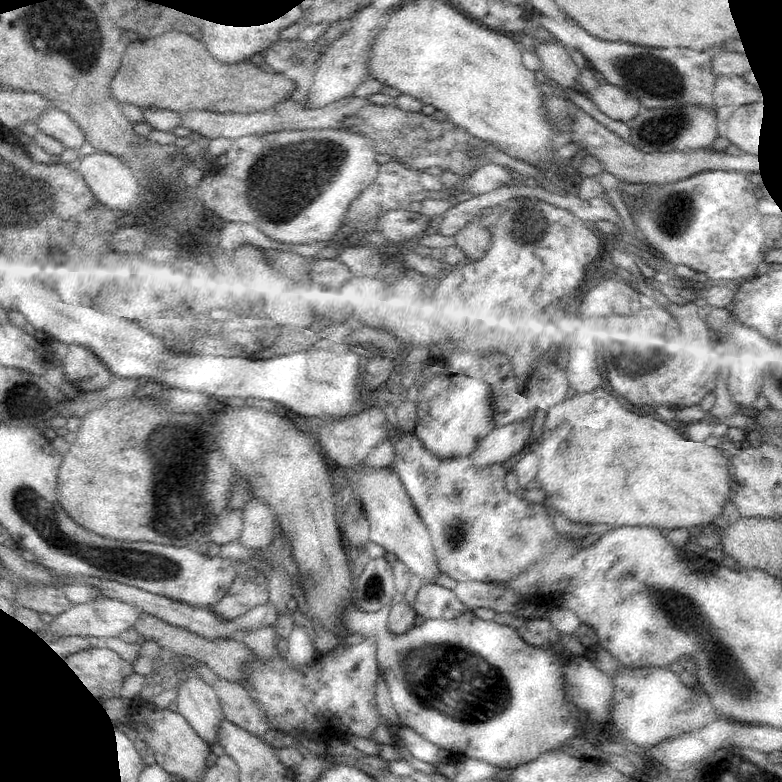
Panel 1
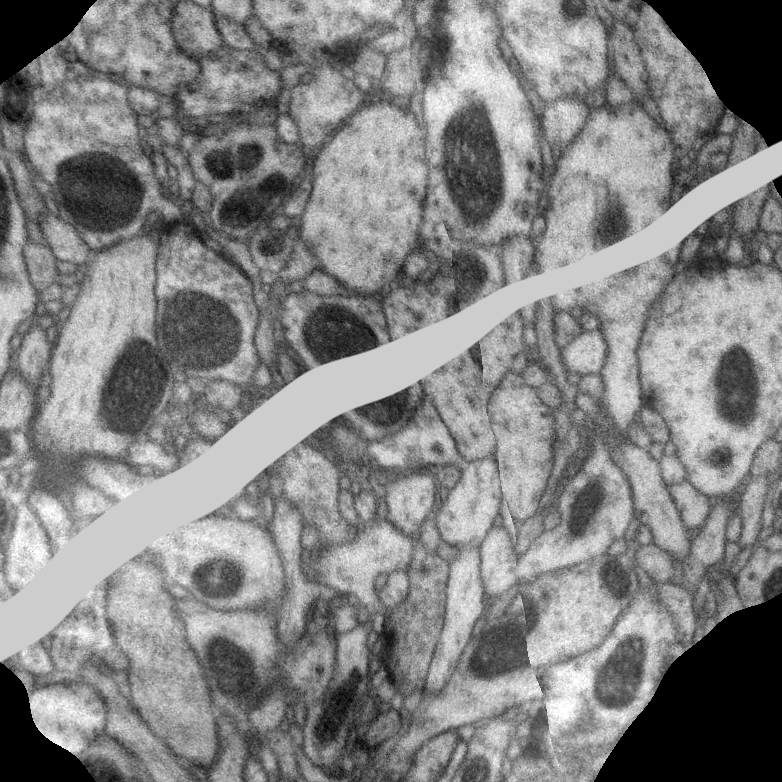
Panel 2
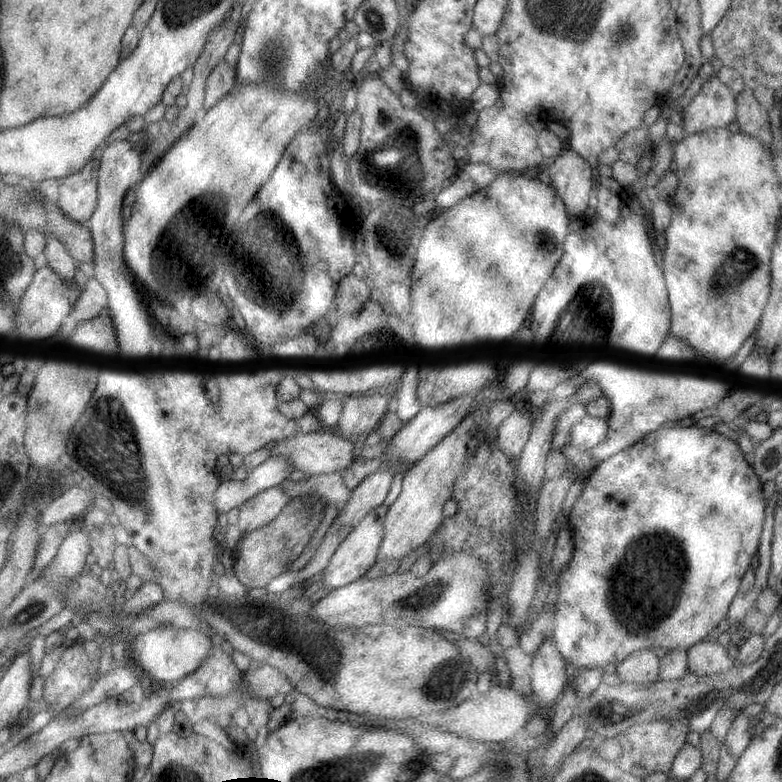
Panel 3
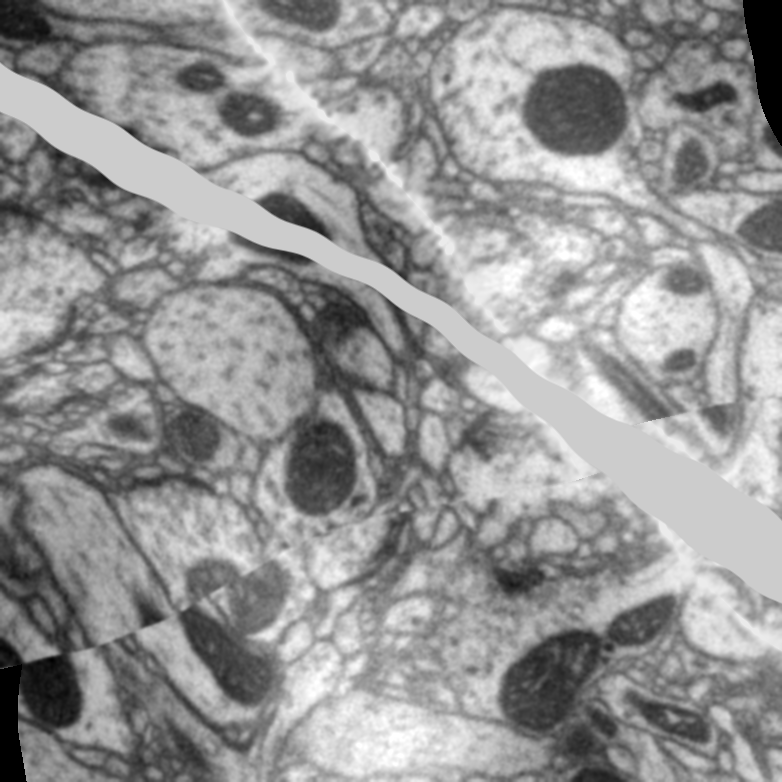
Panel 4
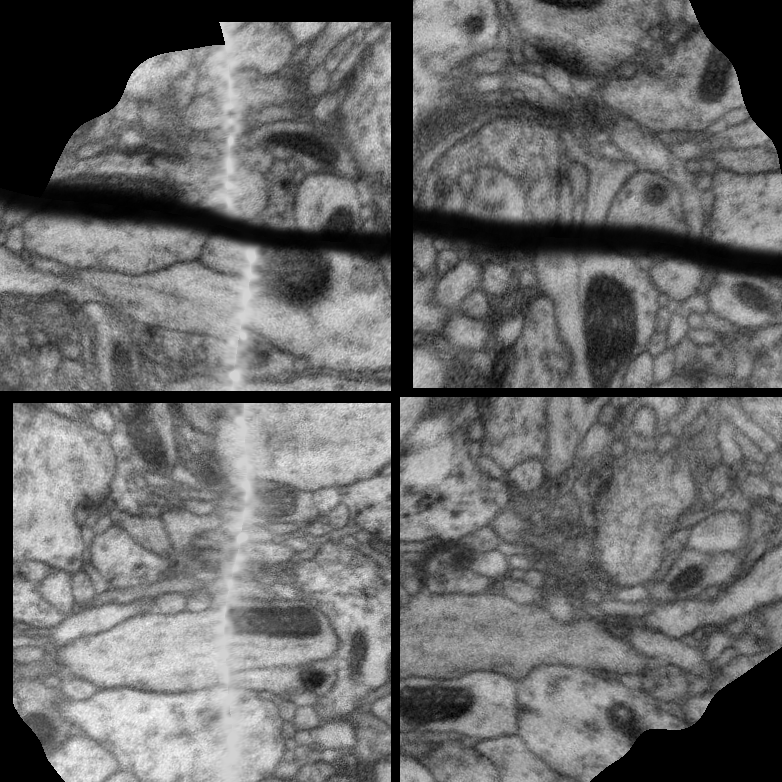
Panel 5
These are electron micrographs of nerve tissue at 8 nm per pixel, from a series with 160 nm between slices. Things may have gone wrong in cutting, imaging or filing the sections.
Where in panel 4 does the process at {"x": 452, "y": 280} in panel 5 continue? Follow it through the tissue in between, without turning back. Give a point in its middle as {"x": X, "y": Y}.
{"x": 439, "y": 395}

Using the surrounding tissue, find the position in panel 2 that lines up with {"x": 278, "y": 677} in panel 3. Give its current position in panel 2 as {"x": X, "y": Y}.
{"x": 504, "y": 708}

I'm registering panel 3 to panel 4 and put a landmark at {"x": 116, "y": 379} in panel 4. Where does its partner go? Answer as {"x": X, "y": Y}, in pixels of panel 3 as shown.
{"x": 450, "y": 157}

